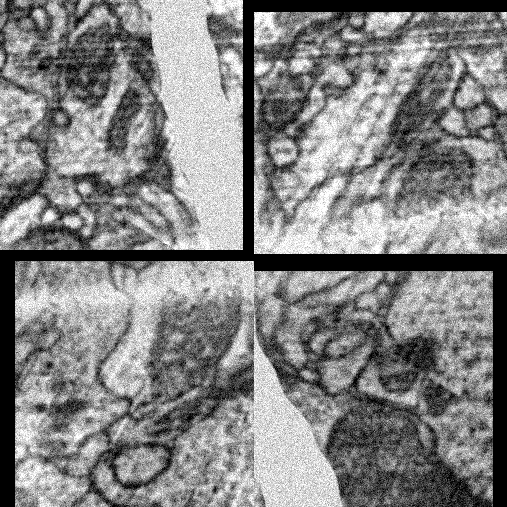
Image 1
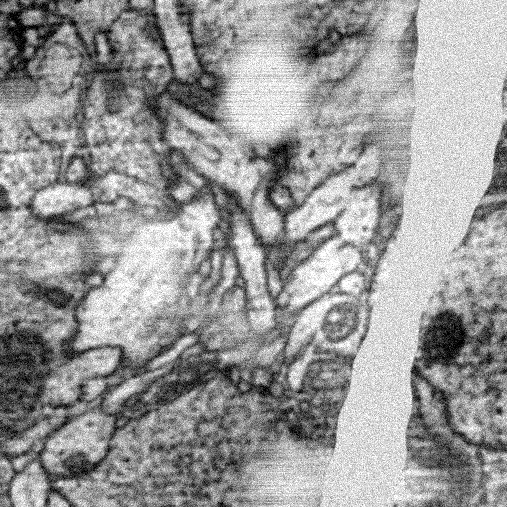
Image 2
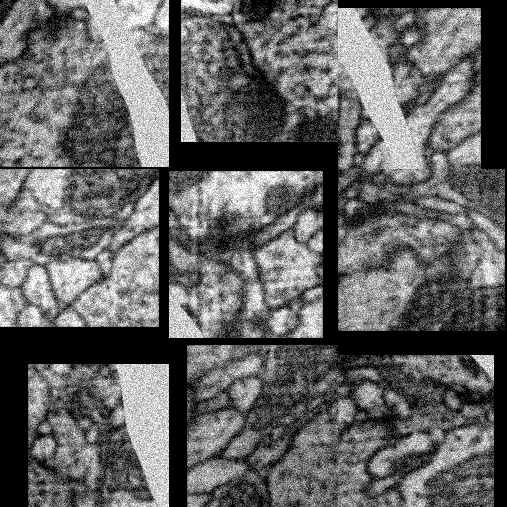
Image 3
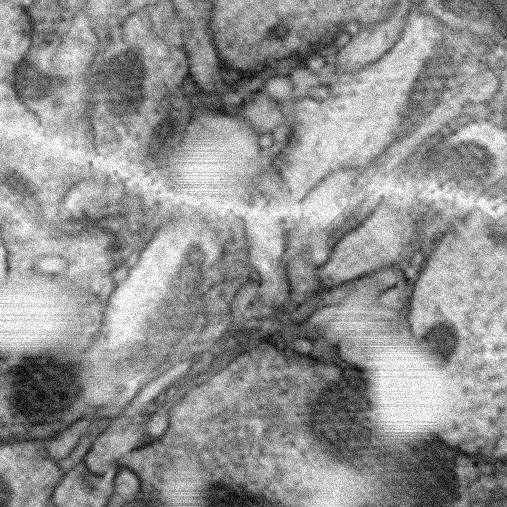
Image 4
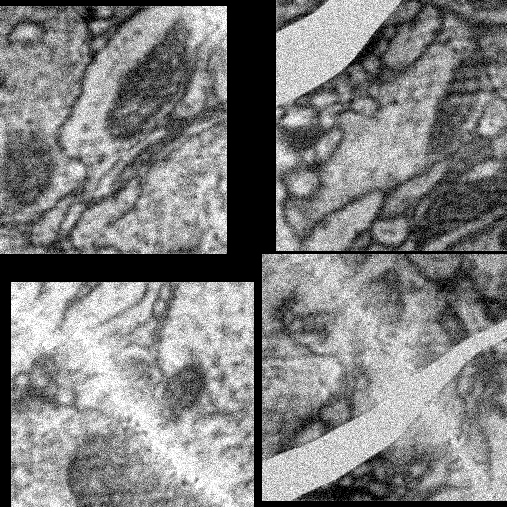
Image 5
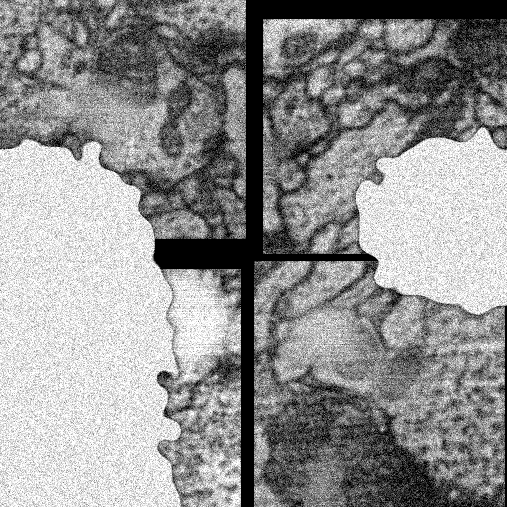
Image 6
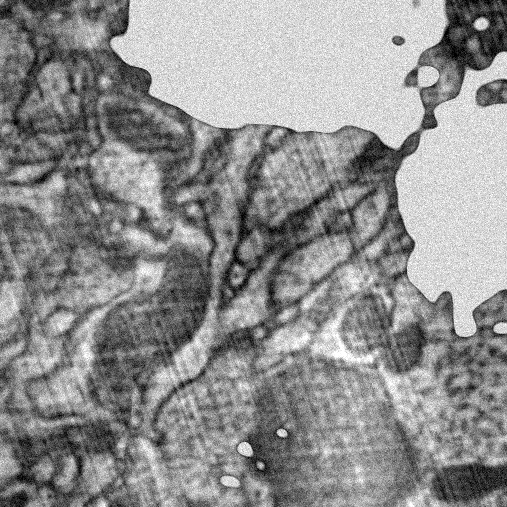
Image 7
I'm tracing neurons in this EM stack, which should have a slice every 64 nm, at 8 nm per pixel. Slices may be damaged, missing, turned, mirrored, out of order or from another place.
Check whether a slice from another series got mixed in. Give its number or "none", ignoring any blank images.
none

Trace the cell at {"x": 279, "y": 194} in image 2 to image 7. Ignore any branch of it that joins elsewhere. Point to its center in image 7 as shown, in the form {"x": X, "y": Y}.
{"x": 275, "y": 137}

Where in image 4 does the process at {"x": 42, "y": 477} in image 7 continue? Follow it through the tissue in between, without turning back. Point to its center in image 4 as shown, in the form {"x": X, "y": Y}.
{"x": 60, "y": 447}

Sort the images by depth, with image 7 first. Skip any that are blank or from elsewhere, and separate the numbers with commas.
7, 3, 6, 1, 5, 4, 2

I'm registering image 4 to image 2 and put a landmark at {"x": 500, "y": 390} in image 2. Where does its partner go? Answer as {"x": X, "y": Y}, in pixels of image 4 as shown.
{"x": 486, "y": 396}

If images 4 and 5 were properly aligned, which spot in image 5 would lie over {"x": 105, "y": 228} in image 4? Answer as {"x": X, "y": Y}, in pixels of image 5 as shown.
{"x": 372, "y": 492}

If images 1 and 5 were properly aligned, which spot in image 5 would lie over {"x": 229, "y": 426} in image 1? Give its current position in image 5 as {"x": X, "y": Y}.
{"x": 203, "y": 154}

